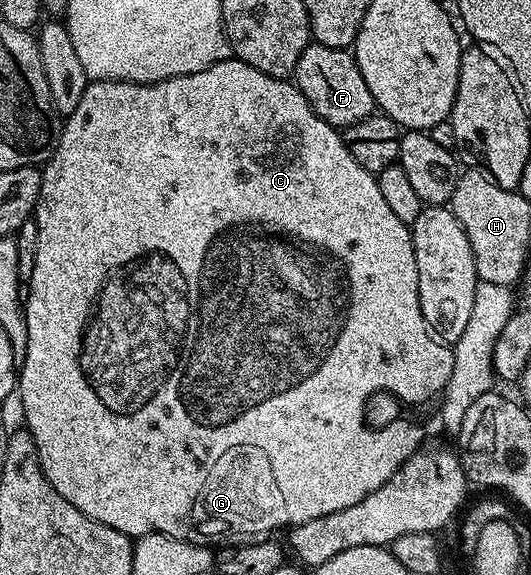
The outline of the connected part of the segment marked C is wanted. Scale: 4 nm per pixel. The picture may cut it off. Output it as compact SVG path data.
M236 59L216 61L203 71L195 71L191 75L172 77L166 81L138 83L135 81L95 81L83 91L83 99L79 99L79 107L71 111L63 121L61 134L52 157L45 162L41 174L41 190L37 196L35 210L37 223L37 250L35 251L35 271L27 282L27 296L24 298L25 314L27 315L27 355L19 365L19 398L21 409L25 412L24 428L28 429L37 448L37 458L46 479L83 515L103 523L107 527L115 527L115 531L123 531L134 539L148 533L171 535L185 533L189 529L189 513L193 513L193 505L201 501L201 489L205 489L205 465L213 461L213 457L221 457L225 449L233 449L233 445L261 445L269 457L273 457L273 473L281 477L281 489L285 489L285 501L293 501L293 493L297 493L297 525L307 523L307 519L319 519L323 515L331 515L335 511L343 511L347 507L355 507L371 491L379 491L409 456L417 452L422 444L417 429L409 421L393 421L382 429L372 429L365 422L365 404L369 397L376 393L397 393L401 401L409 405L417 405L428 397L435 398L442 392L452 371L453 350L442 343L431 332L428 323L423 319L423 311L419 307L419 271L415 267L415 247L410 226L403 223L391 212L391 206L383 200L379 192L376 176L367 171L359 163L355 163L355 155L345 145L345 138L318 115L307 103L307 99L297 89L292 80L263 75L263 71L255 71L247 63Z

